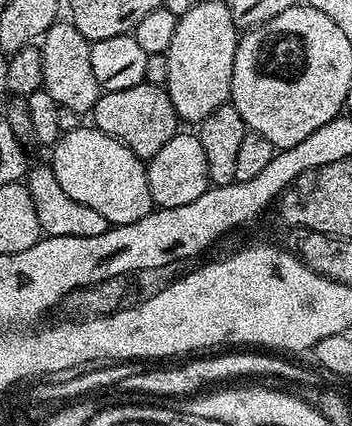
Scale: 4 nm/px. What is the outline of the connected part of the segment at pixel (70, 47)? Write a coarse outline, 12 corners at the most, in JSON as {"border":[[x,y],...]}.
{"border":[[70,20],[44,33],[42,89],[82,116],[102,91]]}

